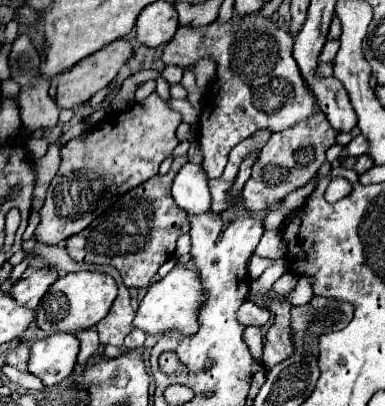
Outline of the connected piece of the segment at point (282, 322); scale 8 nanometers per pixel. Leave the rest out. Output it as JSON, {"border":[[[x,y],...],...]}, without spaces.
{"border":[[[273,301],[267,307],[269,311],[275,313],[275,319],[271,323],[271,329],[267,331],[267,341],[265,341],[265,351],[263,351],[263,363],[267,367],[277,365],[279,361],[287,359],[293,353],[293,343],[291,343],[291,317],[285,301]]]}

